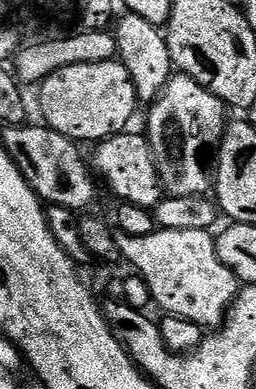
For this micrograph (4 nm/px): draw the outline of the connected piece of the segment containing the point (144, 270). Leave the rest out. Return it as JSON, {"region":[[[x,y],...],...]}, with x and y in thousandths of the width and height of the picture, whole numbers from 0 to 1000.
{"region":[[[605,589],[574,609],[512,609],[508,604],[473,604],[465,622],[473,627],[473,663],[496,679],[508,676],[523,686],[516,692],[555,722],[574,730],[594,758],[594,776],[633,789],[645,810],[695,810],[730,825],[762,825],[789,846],[844,846],[879,828],[879,810],[895,799],[895,787],[910,781],[934,746],[934,722],[902,702],[902,692],[887,692],[887,681],[871,681],[871,671],[855,671],[855,650],[836,607],[816,594],[633,594]]]}

